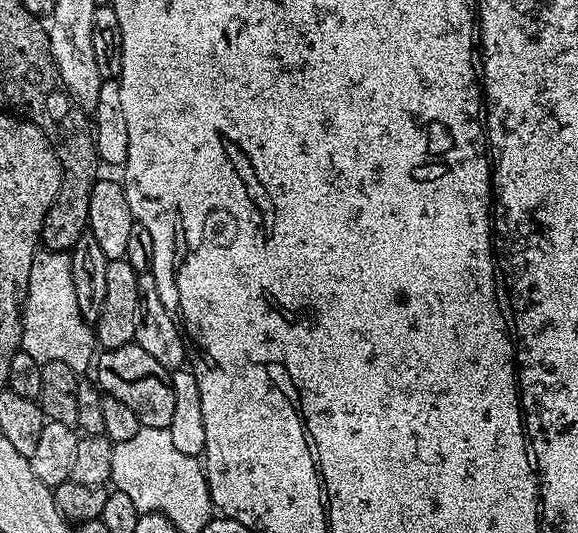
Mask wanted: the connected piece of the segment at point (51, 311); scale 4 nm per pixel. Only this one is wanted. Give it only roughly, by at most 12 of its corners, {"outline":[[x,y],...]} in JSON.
{"outline":[[36,250],[21,295],[21,350],[39,364],[92,366],[71,257]]}

